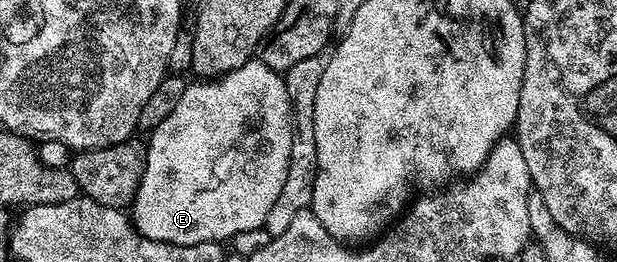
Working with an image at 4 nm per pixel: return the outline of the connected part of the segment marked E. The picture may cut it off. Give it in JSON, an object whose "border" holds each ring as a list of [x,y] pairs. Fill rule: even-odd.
{"border":[[[254,59],[243,63],[243,67],[239,67],[235,71],[224,73],[222,77],[201,79],[196,83],[198,85],[186,84],[183,95],[180,96],[179,103],[175,104],[175,109],[171,111],[171,115],[167,116],[167,119],[164,119],[148,134],[143,179],[139,183],[139,191],[133,197],[131,206],[133,228],[147,239],[159,243],[171,243],[172,245],[190,245],[191,243],[207,243],[208,241],[225,243],[235,235],[239,235],[239,231],[260,229],[264,226],[267,214],[271,212],[271,206],[274,205],[275,199],[279,199],[279,191],[283,191],[283,183],[287,179],[287,167],[291,159],[293,108],[287,95],[284,76],[278,70],[264,65],[260,59]]]}

